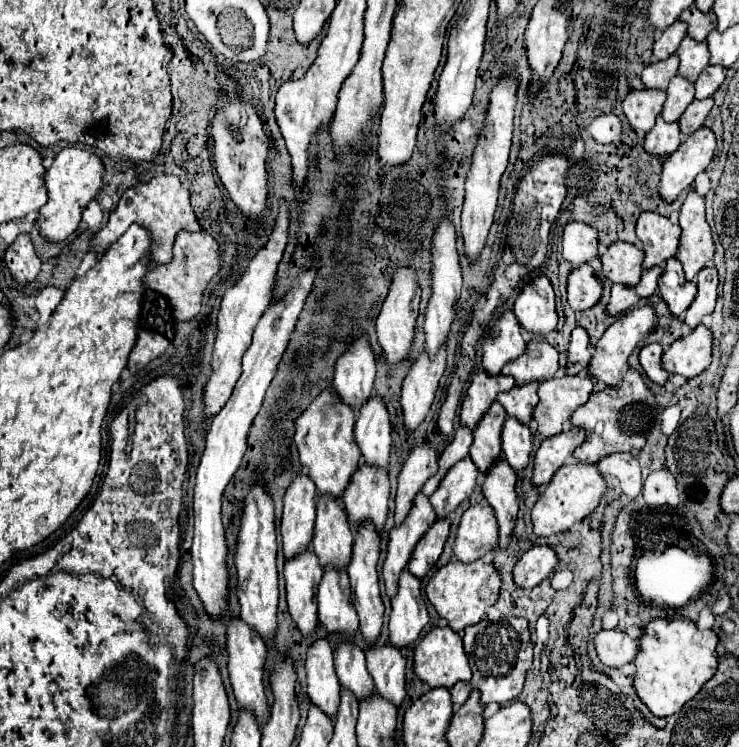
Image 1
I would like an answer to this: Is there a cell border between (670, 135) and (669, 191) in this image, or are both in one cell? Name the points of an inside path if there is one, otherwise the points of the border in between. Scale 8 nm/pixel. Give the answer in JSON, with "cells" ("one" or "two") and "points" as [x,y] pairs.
{"cells":"two","points":[[663,159],[665,159],[665,157],[668,157],[670,154],[673,154],[676,150],[678,150],[680,144],[682,144],[683,142],[684,137]]}

